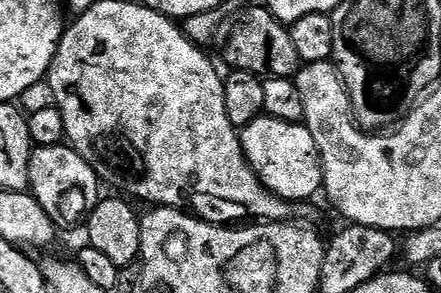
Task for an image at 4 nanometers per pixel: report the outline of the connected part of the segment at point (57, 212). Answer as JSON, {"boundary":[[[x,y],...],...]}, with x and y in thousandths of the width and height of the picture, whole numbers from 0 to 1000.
{"boundary":[[[125,491],[102,505],[82,505],[68,539],[63,638],[75,669],[104,717],[129,782],[188,768],[231,679],[231,618],[213,577],[172,522],[161,498]]]}

